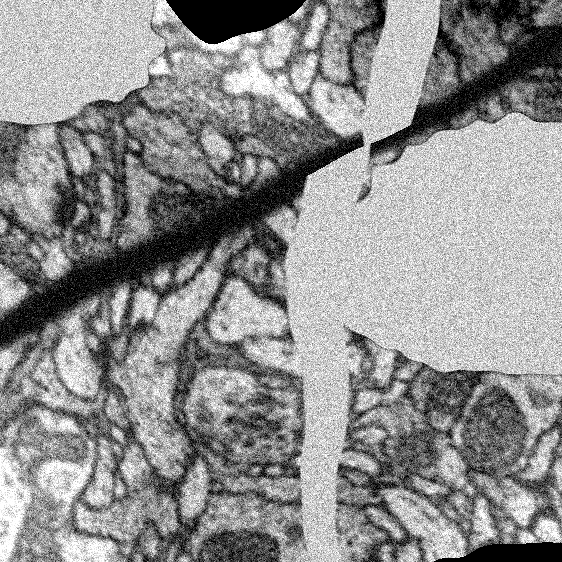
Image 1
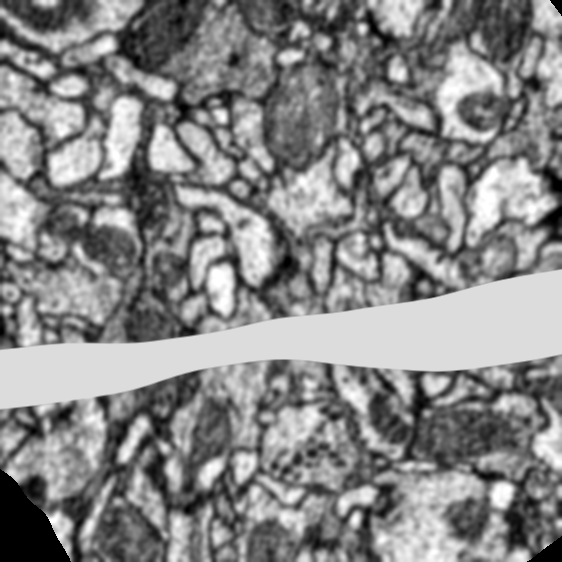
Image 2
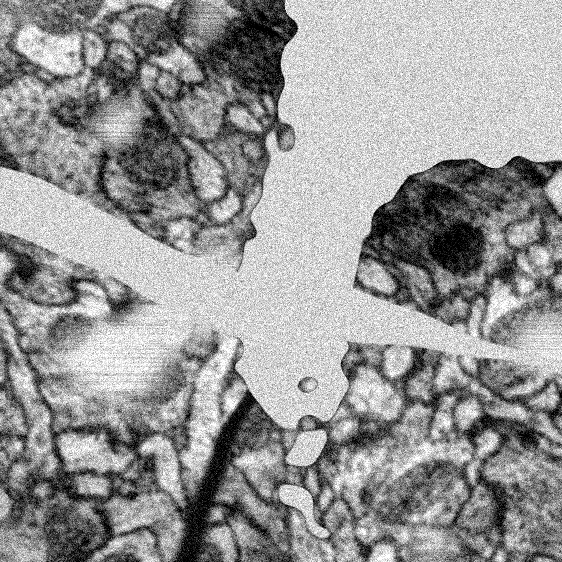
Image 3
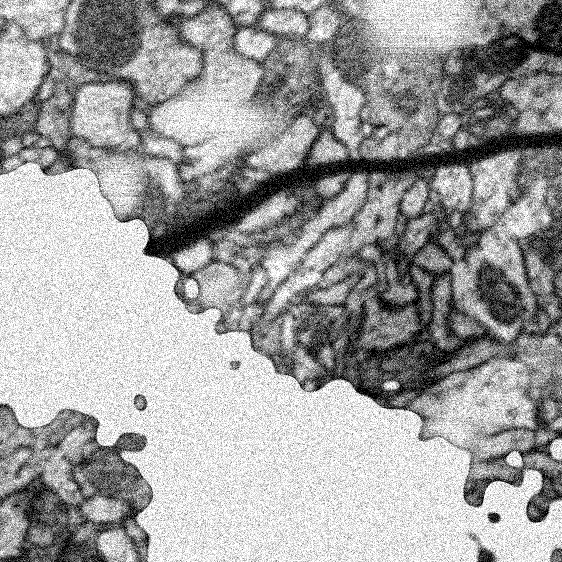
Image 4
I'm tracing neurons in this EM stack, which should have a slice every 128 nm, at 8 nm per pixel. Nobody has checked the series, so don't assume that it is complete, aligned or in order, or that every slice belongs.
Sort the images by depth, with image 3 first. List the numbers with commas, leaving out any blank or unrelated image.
3, 4, 2, 1

